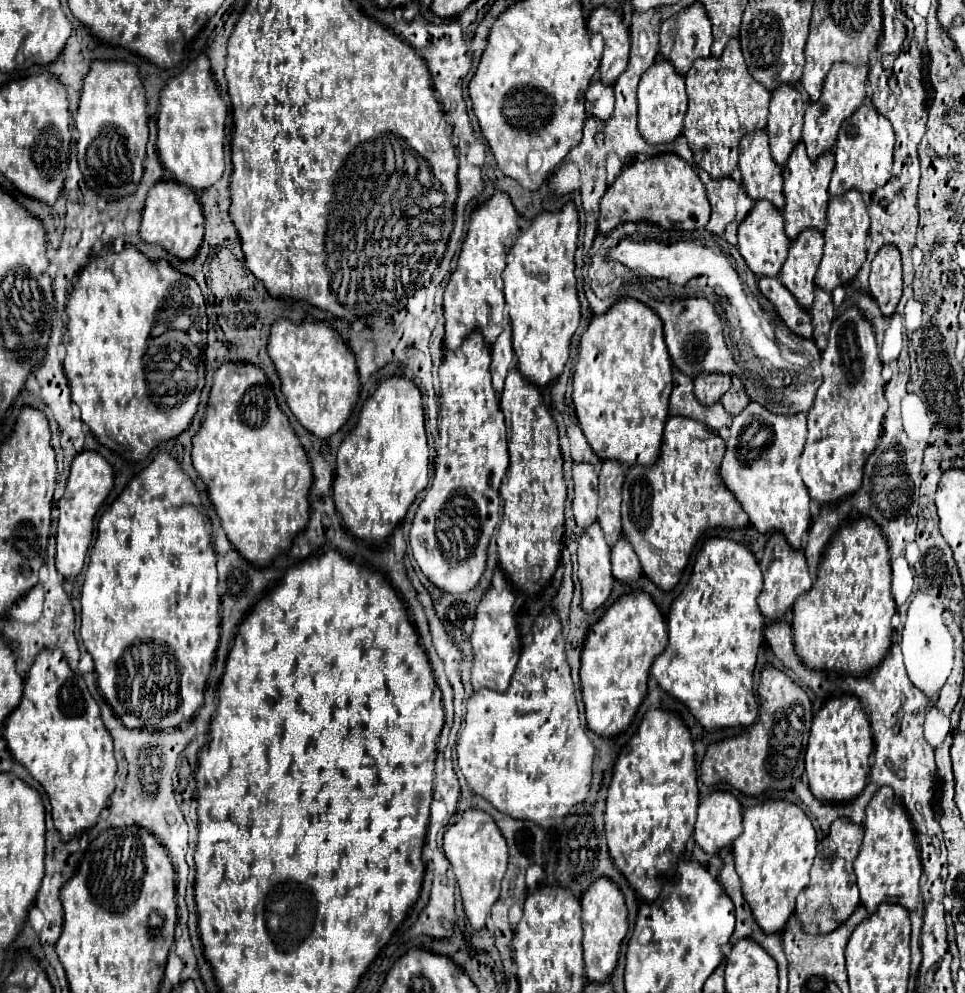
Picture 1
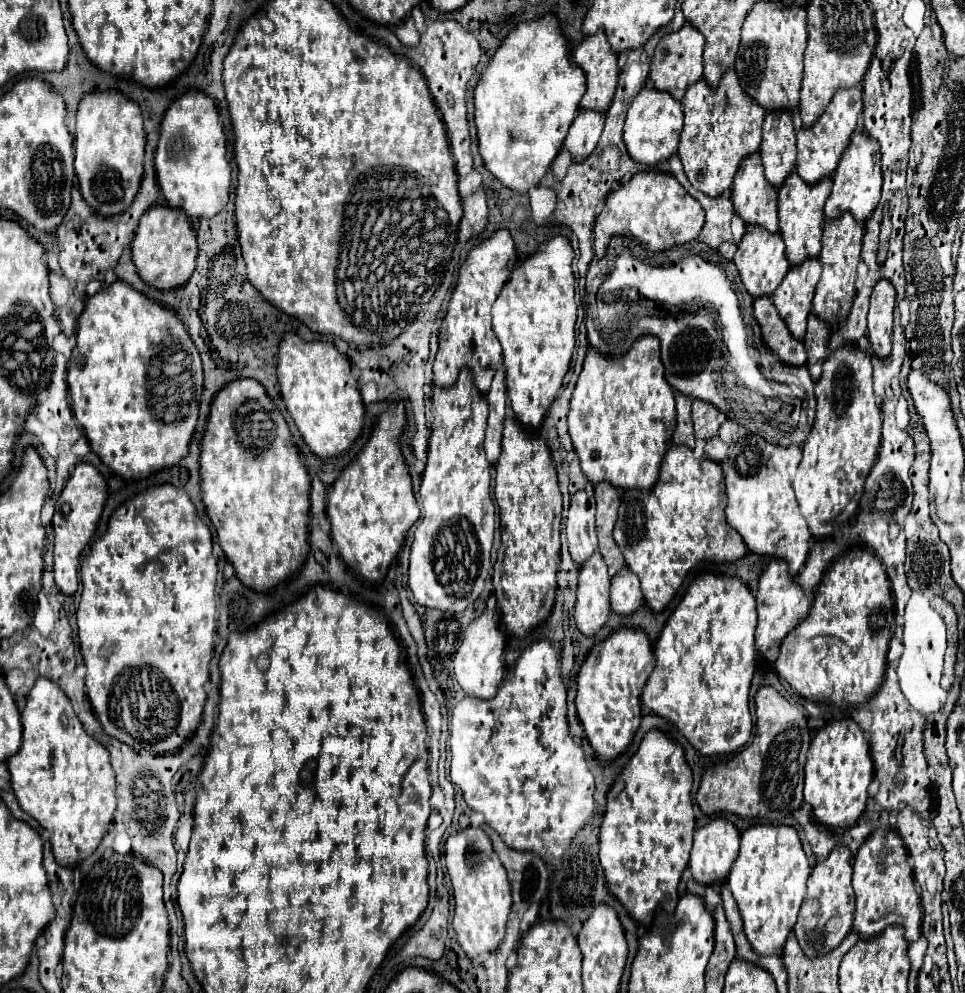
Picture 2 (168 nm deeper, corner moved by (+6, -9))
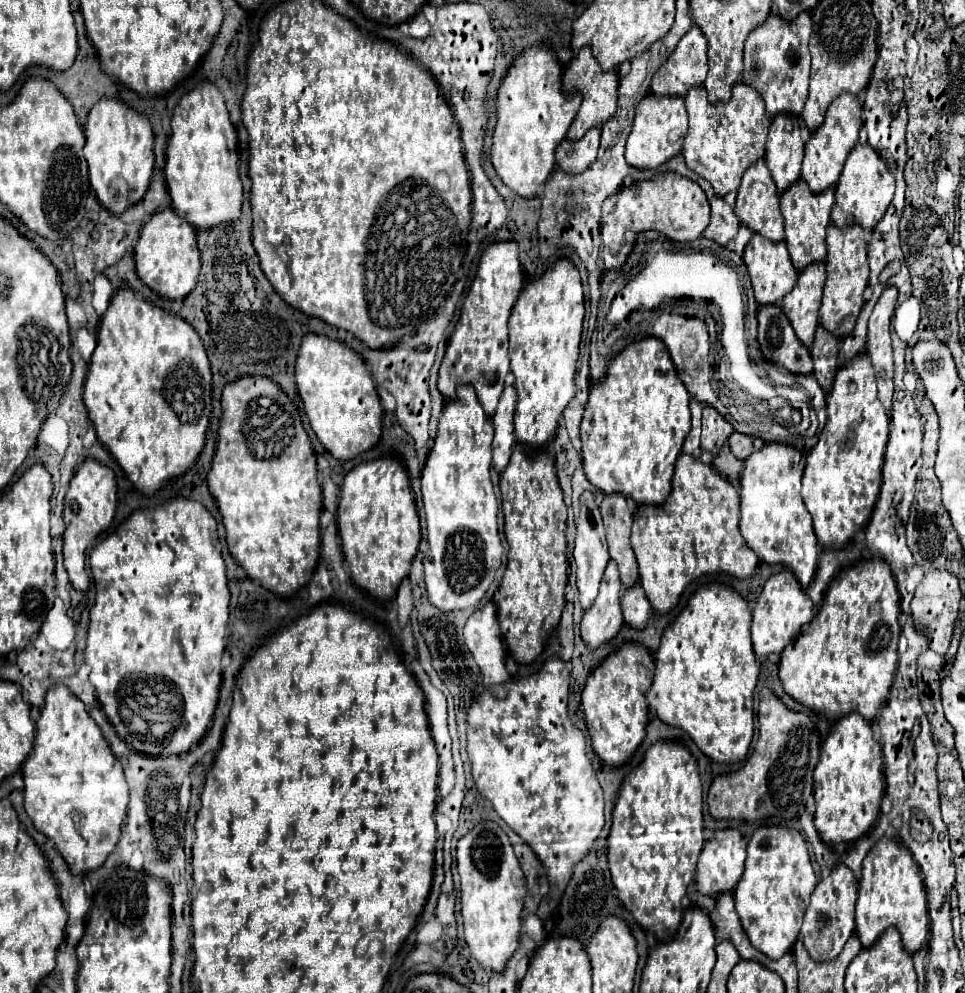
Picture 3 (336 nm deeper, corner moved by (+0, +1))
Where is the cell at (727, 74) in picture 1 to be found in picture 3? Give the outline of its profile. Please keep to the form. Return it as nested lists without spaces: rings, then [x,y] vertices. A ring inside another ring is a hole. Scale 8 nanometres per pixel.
[[[735,83],[729,101],[711,103],[707,99],[707,89],[703,85],[695,85],[689,89],[685,105],[689,113],[689,131],[681,153],[687,167],[707,179],[719,197],[725,197],[729,191],[737,191],[745,169],[765,155],[771,117],[765,111],[763,97],[749,85]]]

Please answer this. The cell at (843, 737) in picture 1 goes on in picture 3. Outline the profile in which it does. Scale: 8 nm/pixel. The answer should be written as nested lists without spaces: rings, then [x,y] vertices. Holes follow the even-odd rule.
[[[851,713],[847,717],[841,717],[827,739],[821,745],[819,761],[813,769],[813,797],[817,803],[815,811],[815,827],[823,841],[827,843],[849,843],[865,835],[875,819],[879,817],[879,803],[885,793],[885,777],[883,777],[883,755],[881,745],[875,741],[871,733],[871,725],[865,717],[859,713]]]

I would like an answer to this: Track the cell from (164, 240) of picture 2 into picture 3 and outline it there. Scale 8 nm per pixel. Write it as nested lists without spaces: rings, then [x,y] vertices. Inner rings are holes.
[[[173,209],[157,211],[141,229],[141,237],[135,245],[137,275],[145,285],[167,299],[183,299],[197,283],[201,259],[197,247],[197,231]]]

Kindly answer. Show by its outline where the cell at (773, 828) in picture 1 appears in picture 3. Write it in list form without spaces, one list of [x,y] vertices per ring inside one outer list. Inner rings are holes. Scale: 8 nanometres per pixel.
[[[761,825],[747,843],[745,871],[733,891],[735,907],[745,933],[755,949],[771,959],[791,951],[799,937],[801,921],[807,909],[809,895],[817,885],[807,843],[797,829],[781,825]]]

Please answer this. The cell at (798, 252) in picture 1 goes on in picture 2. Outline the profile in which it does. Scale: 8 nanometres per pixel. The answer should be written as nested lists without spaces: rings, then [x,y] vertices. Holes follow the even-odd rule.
[[[807,259],[805,263],[791,267],[779,289],[773,293],[773,305],[795,339],[803,339],[805,335],[819,275],[821,263],[817,259]]]

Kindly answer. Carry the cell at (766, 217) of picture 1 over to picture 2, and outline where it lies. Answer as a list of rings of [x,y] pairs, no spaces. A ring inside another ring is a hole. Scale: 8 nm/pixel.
[[[747,227],[741,243],[737,245],[737,253],[733,257],[733,263],[739,269],[741,281],[747,289],[747,293],[757,299],[757,297],[771,297],[771,293],[781,285],[783,277],[789,271],[789,261],[785,257],[785,243],[781,239],[781,235],[771,235],[769,231],[765,231],[763,227]]]

